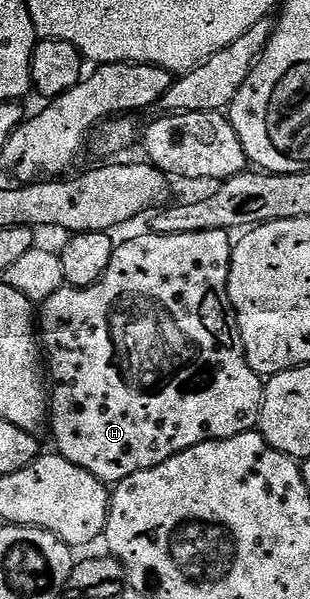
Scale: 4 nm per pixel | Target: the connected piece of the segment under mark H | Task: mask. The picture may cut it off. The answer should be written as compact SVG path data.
M201 231L200 233L180 233L179 235L138 235L127 243L119 242L112 253L108 269L91 287L62 286L52 297L40 303L40 343L44 348L44 359L48 364L48 412L49 430L54 430L57 454L63 455L72 465L80 465L88 473L95 475L101 483L117 485L132 473L152 469L188 449L214 439L227 439L255 430L262 417L263 376L250 368L244 353L238 322L228 297L228 277L230 276L231 236L225 231Z

